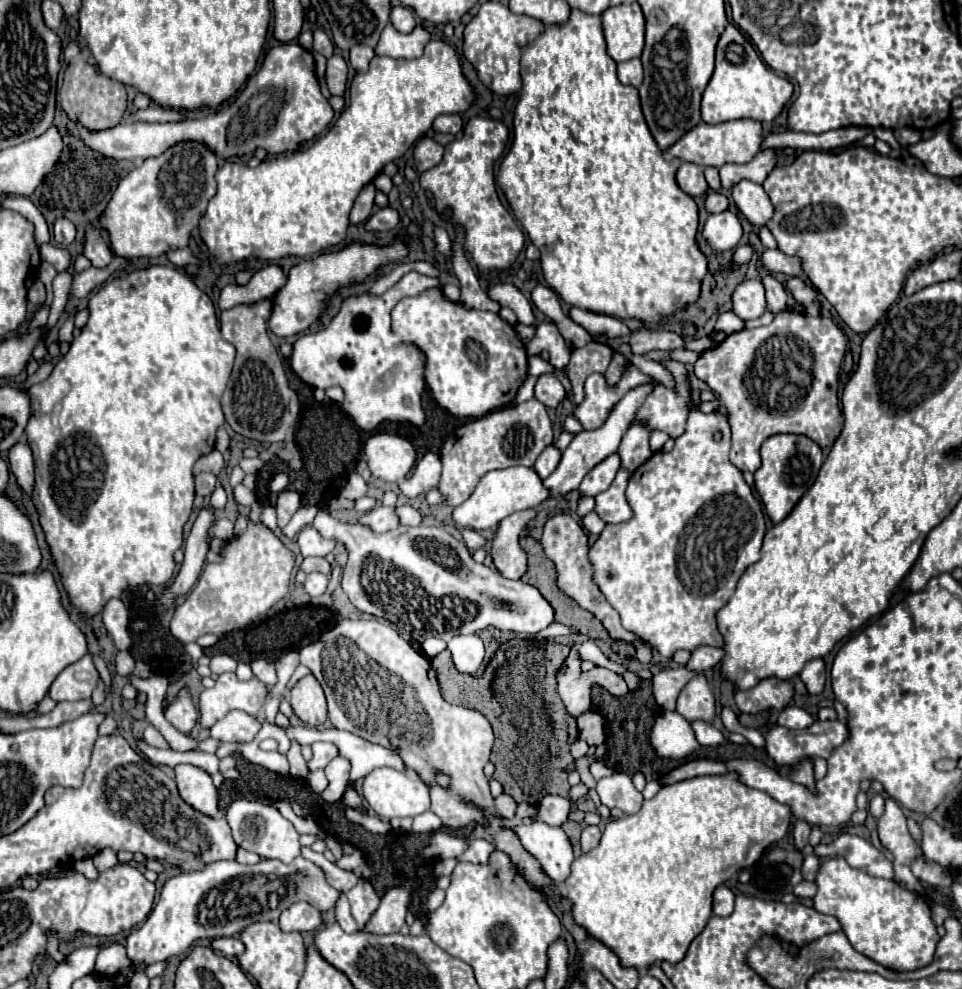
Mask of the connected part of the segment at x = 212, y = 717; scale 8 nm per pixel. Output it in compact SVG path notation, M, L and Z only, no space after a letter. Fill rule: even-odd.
M223 673L211 689L201 693L199 705L199 725L209 729L215 721L223 719L229 711L239 709L249 715L259 715L269 699L271 687L257 677L249 681L239 681L235 673Z

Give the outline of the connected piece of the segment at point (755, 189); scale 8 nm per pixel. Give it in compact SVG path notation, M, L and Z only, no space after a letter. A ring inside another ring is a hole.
M749 179L739 181L733 187L733 201L753 225L761 227L773 217L773 203L765 193L763 185L755 181L749 181Z

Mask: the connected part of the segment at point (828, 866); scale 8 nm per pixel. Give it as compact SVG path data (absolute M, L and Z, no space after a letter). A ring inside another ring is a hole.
M843 857L825 859L815 883L817 895L813 897L813 907L819 913L837 917L841 931L865 957L899 973L927 967L933 961L939 935L929 905L917 893L903 889L891 879L871 877L853 869Z

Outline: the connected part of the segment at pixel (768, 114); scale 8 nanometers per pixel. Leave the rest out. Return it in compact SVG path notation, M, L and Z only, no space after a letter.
M729 23L717 43L715 71L701 97L701 119L709 125L733 121L733 119L755 119L755 121L773 121L793 95L793 85L775 75L757 55L751 41Z

